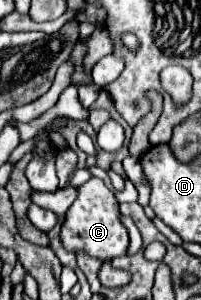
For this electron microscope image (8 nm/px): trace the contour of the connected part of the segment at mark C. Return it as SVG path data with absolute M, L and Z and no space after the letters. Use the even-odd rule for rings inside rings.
M91 178L77 190L79 194L75 198L75 204L69 208L61 228L63 246L71 252L85 250L87 254L93 254L95 258L101 258L105 262L109 262L109 258L117 258L125 254L129 246L129 234L119 220L119 210L117 210L119 204L113 190L101 178Z

